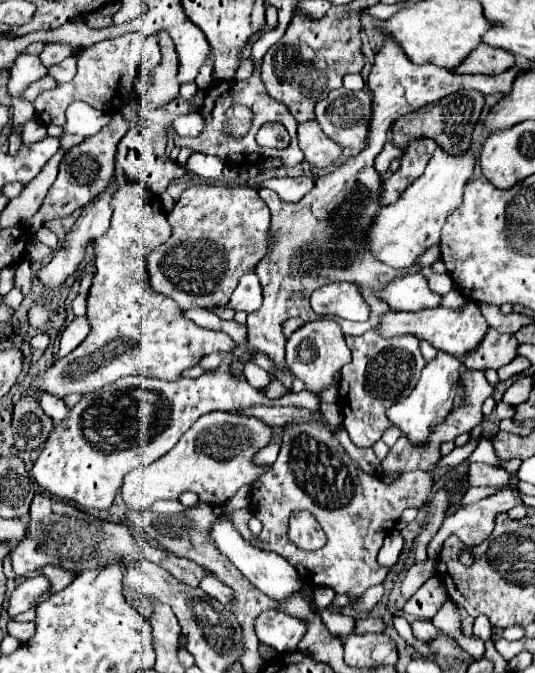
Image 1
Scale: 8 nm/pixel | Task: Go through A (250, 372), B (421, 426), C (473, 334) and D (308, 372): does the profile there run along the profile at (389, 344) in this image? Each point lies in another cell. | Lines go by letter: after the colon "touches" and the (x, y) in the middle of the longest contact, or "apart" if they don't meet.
A: apart
B: touches (404, 397)
C: touches (398, 334)
D: touches (350, 353)

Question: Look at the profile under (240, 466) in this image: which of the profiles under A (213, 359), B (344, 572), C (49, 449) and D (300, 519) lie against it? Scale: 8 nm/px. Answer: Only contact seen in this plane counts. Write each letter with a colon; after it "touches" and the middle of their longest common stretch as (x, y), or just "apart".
A: apart
B: touches (259, 475)
C: touches (187, 430)
D: apart

